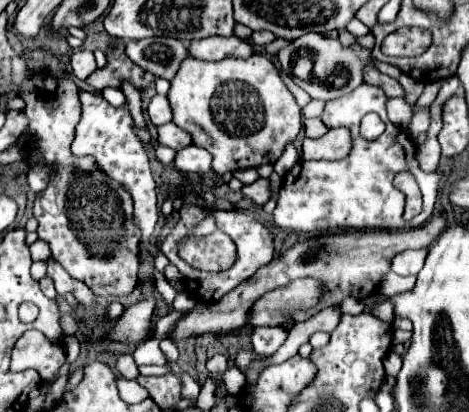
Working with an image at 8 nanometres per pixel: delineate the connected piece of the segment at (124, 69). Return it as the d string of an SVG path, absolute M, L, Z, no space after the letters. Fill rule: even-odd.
M113 38L105 54L107 54L107 66L95 70L85 80L95 92L105 90L107 86L121 88L123 82L131 82L139 92L143 92L155 80L153 74L147 74L143 68L135 66L135 62L131 62L125 56L125 42L121 38Z

